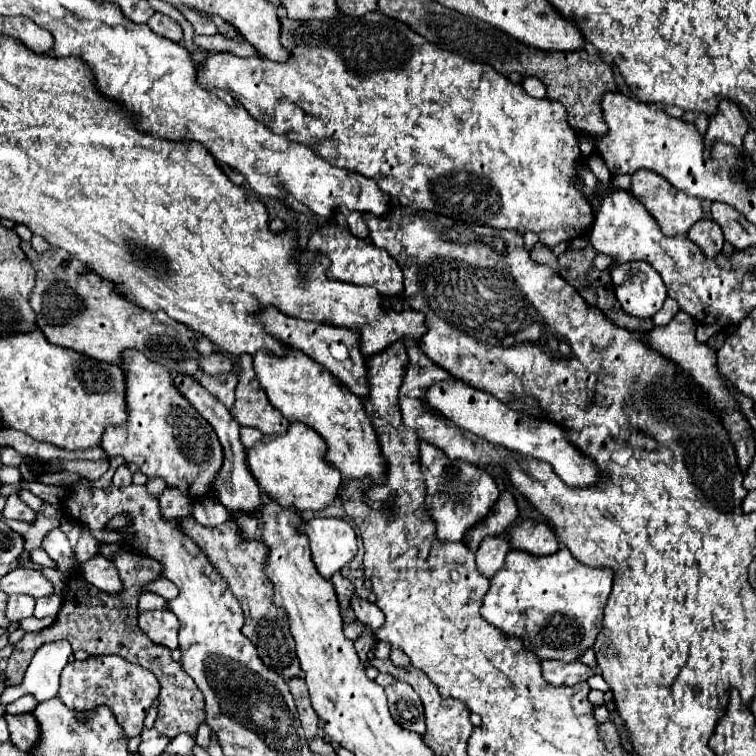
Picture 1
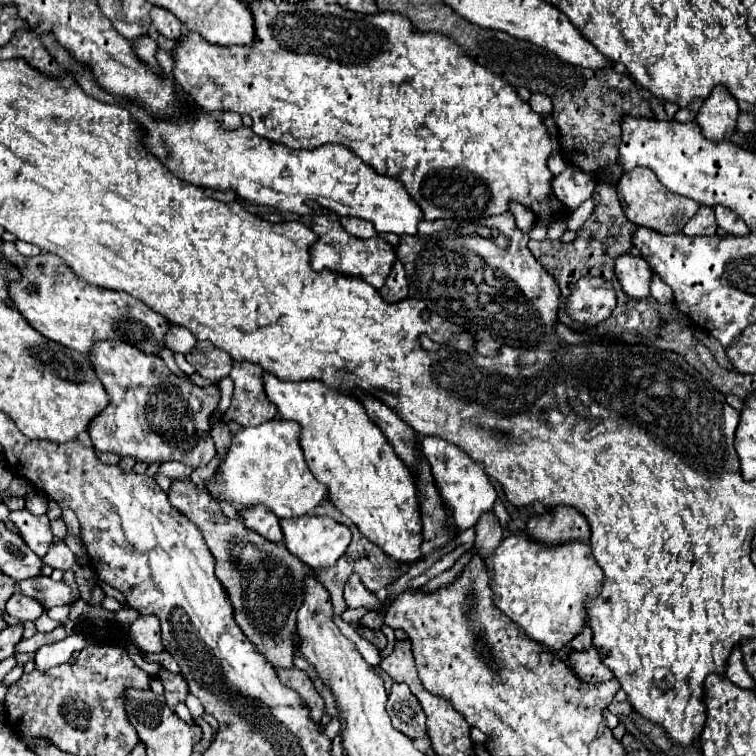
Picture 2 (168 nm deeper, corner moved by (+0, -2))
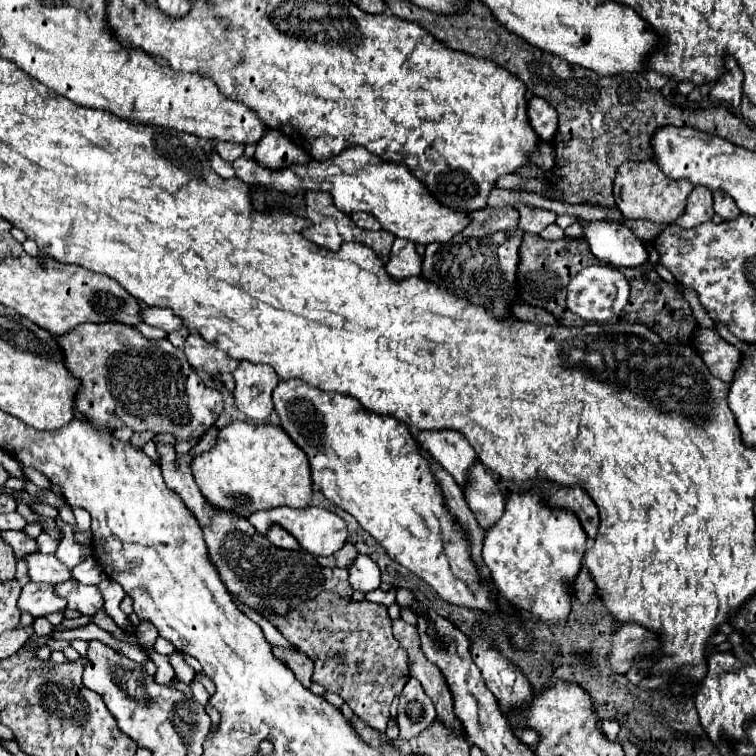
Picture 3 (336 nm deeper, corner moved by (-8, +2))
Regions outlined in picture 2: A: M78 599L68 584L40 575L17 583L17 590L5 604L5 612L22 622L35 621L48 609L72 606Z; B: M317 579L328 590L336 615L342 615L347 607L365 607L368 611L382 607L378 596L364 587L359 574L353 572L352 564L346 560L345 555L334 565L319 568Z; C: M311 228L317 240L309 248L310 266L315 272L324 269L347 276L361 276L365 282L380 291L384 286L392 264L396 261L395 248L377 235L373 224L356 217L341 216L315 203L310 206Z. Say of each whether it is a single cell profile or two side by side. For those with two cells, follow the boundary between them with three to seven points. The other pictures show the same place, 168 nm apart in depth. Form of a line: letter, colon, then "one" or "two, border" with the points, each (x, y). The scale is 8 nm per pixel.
A: two, border (17, 589), (24, 594), (33, 596), (45, 611)
B: two, border (353, 572), (343, 583), (342, 596), (347, 606)
C: two, border (340, 217), (339, 223), (350, 234), (362, 238), (376, 235)

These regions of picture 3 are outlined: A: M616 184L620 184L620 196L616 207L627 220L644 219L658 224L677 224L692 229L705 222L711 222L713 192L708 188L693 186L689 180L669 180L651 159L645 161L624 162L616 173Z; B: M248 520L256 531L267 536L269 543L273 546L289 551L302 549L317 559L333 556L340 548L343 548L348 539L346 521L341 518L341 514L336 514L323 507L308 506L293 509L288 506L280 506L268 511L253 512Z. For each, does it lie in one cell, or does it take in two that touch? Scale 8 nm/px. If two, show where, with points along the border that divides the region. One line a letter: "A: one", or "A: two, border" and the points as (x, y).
A: two, border (695, 187), (687, 196), (685, 211), (676, 222)
B: two, border (265, 535), (266, 530), (273, 523), (277, 523), (293, 537), (300, 548)

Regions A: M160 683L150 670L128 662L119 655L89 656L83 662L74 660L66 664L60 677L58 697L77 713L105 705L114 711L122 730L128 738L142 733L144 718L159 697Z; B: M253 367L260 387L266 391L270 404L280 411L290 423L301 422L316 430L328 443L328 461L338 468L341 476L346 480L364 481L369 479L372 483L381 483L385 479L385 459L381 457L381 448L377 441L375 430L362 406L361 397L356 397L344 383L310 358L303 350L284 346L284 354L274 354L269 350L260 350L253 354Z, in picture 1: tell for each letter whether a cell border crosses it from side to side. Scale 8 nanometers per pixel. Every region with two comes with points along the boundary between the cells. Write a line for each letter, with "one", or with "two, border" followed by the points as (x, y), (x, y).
A: one
B: one

